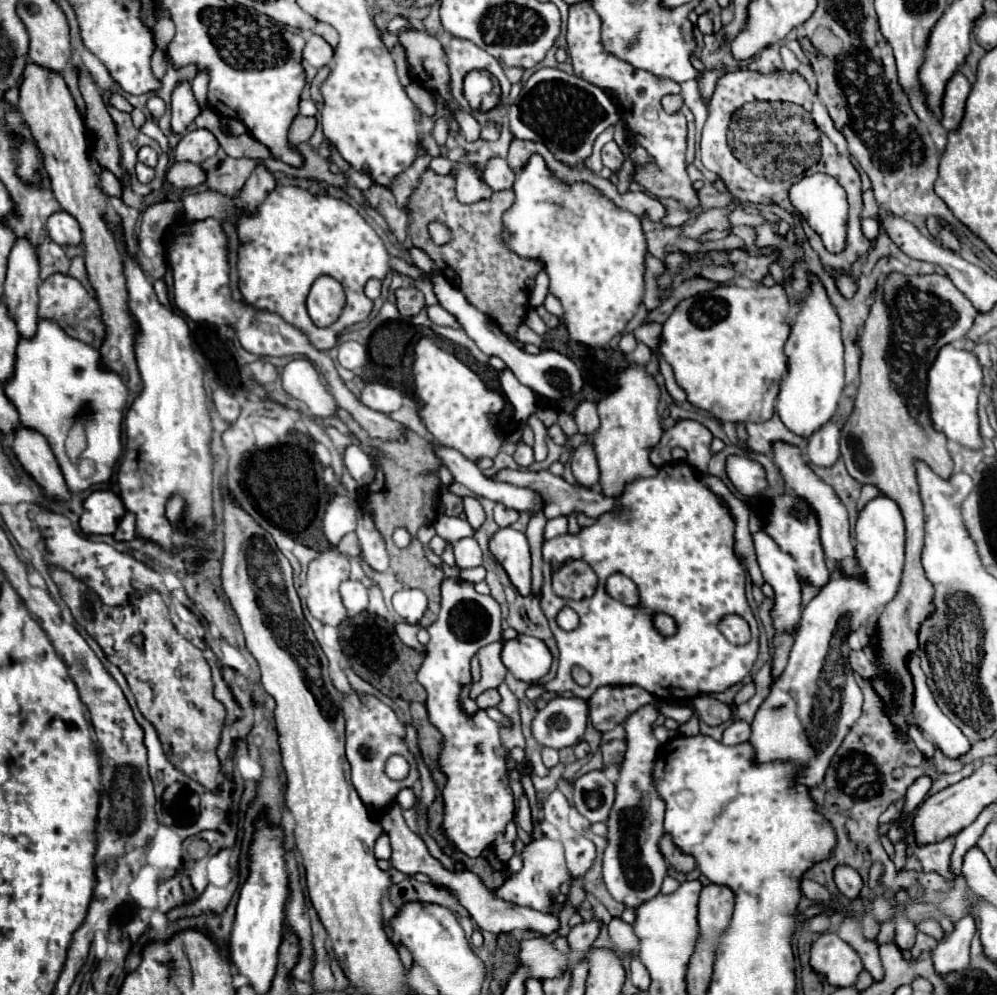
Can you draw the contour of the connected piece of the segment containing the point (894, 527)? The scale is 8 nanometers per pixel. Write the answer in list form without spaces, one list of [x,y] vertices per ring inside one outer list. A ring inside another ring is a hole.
[[[878,495],[872,501],[866,503],[866,507],[860,511],[856,521],[856,557],[864,569],[864,581],[856,581],[854,577],[846,577],[844,573],[836,571],[828,585],[820,589],[820,593],[808,603],[808,607],[802,611],[800,629],[796,635],[796,641],[792,645],[792,651],[788,655],[788,663],[774,681],[770,695],[760,705],[754,721],[752,721],[752,733],[748,743],[754,749],[754,763],[774,763],[774,761],[790,761],[794,767],[798,767],[794,781],[802,783],[808,789],[818,787],[824,781],[824,773],[830,765],[830,759],[834,757],[836,749],[840,747],[842,739],[850,731],[850,727],[858,721],[862,713],[862,691],[854,681],[854,671],[848,665],[848,653],[850,647],[846,643],[846,637],[852,629],[864,625],[872,617],[876,617],[886,603],[892,601],[892,597],[898,591],[902,565],[904,565],[904,517],[898,507],[898,503],[886,495]]]

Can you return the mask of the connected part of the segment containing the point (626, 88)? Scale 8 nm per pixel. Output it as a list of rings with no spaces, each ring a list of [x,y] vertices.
[[[578,3],[570,7],[568,17],[568,53],[574,65],[574,75],[590,81],[592,85],[606,89],[612,93],[612,99],[618,107],[624,108],[622,121],[628,129],[630,141],[636,145],[642,145],[648,153],[650,151],[662,151],[662,153],[650,153],[654,157],[652,171],[646,171],[646,187],[656,197],[676,197],[682,199],[686,207],[692,207],[696,199],[696,191],[688,179],[686,173],[686,117],[678,113],[666,113],[662,107],[662,97],[668,93],[680,93],[680,85],[674,81],[654,81],[650,73],[638,71],[632,65],[626,65],[624,61],[618,61],[616,57],[610,57],[602,49],[600,41],[600,17],[594,13],[590,3]]]

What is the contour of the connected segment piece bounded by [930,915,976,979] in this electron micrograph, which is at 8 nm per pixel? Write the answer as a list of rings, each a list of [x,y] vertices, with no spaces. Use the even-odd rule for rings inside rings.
[[[966,915],[954,925],[954,931],[938,941],[930,951],[934,971],[944,979],[950,973],[964,971],[970,961],[970,941],[976,933],[976,921],[972,915]]]

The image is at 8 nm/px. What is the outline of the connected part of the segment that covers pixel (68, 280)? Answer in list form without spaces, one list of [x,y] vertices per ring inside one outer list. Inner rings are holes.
[[[50,275],[46,281],[42,281],[38,289],[40,305],[38,305],[38,317],[54,321],[60,325],[70,337],[80,339],[84,343],[92,343],[96,349],[102,345],[104,339],[104,325],[102,325],[102,315],[96,299],[92,299],[86,289],[72,277],[68,275]]]

